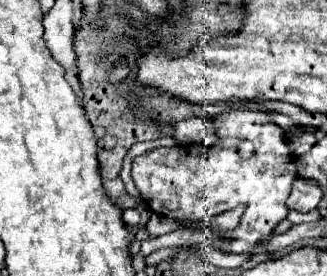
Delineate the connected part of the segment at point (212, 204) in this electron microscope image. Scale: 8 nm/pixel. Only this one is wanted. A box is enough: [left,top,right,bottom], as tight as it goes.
[132,109,296,255]

